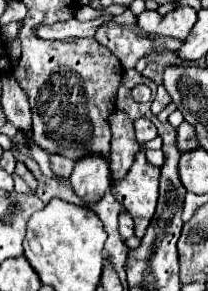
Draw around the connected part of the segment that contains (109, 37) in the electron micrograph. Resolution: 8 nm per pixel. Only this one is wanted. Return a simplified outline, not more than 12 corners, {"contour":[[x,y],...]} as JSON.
{"contour":[[101,25],[95,39],[125,69],[149,51],[179,49],[183,39],[145,37],[135,29]]}

